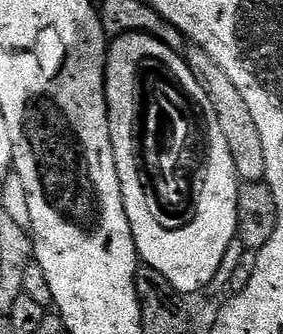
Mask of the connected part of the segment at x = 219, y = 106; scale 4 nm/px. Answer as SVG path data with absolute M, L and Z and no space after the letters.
M189 46L185 61L214 107L214 112L220 122L220 129L223 130L224 137L227 138L228 149L232 152L232 161L236 165L239 178L243 182L261 182L265 178L267 167L264 147L261 144L260 131L256 126L256 121L252 119L252 111L248 108L248 103L244 101L243 94L236 89L232 79L202 47Z

